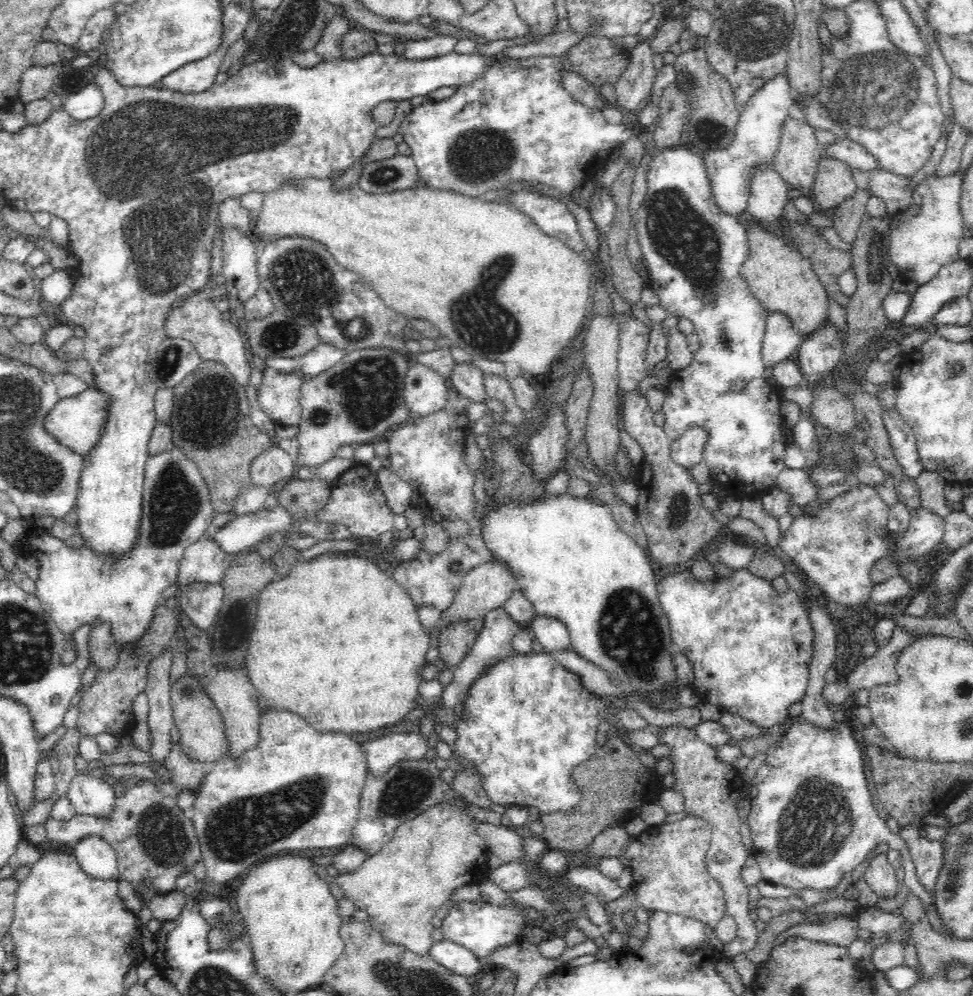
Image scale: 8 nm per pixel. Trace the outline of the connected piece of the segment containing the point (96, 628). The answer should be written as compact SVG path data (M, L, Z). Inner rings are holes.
M110 623L92 625L89 634L89 655L92 664L96 665L98 671L110 671L117 663L120 648L116 646L111 634Z

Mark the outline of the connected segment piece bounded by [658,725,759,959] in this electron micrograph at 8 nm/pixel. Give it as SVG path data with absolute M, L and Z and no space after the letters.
M678 725L660 727L658 743L668 744L672 748L668 758L674 763L670 773L676 778L672 789L682 791L684 794L684 811L690 817L700 817L711 824L713 833L705 866L710 876L722 887L726 905L728 905L727 913L734 917L737 923L736 937L723 946L723 954L732 959L742 952L753 949L759 940L758 928L749 914L749 886L743 881L742 874L743 867L751 855L746 851L742 842L740 835L742 821L736 806L744 787L740 774L740 763L728 764L728 762L720 760L712 745L706 744L706 741L703 741L696 731Z

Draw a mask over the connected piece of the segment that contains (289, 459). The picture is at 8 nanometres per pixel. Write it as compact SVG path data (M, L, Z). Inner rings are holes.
M275 445L256 456L250 464L250 483L275 490L284 481L296 476L294 464L294 456Z

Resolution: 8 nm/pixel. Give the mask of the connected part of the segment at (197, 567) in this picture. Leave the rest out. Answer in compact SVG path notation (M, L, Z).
M208 528L194 544L190 544L178 568L178 589L193 582L220 583L230 566L233 555L220 548Z

